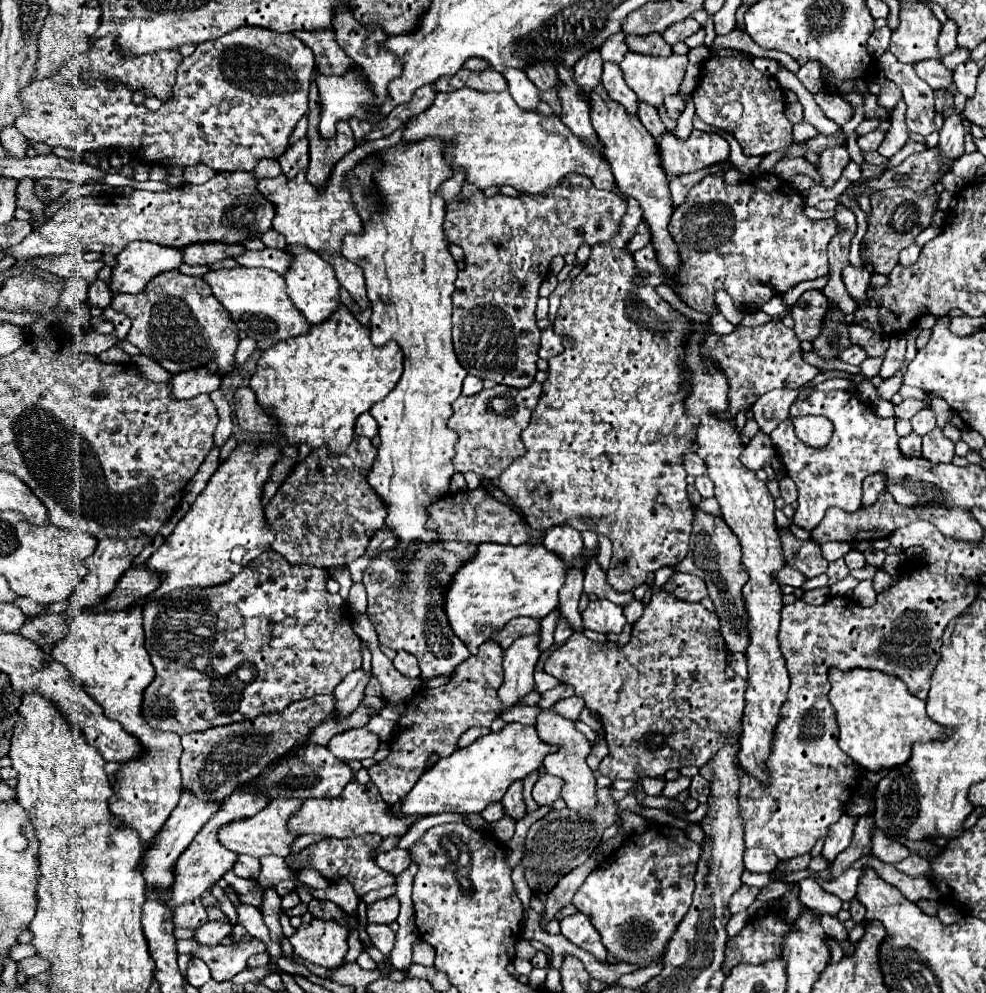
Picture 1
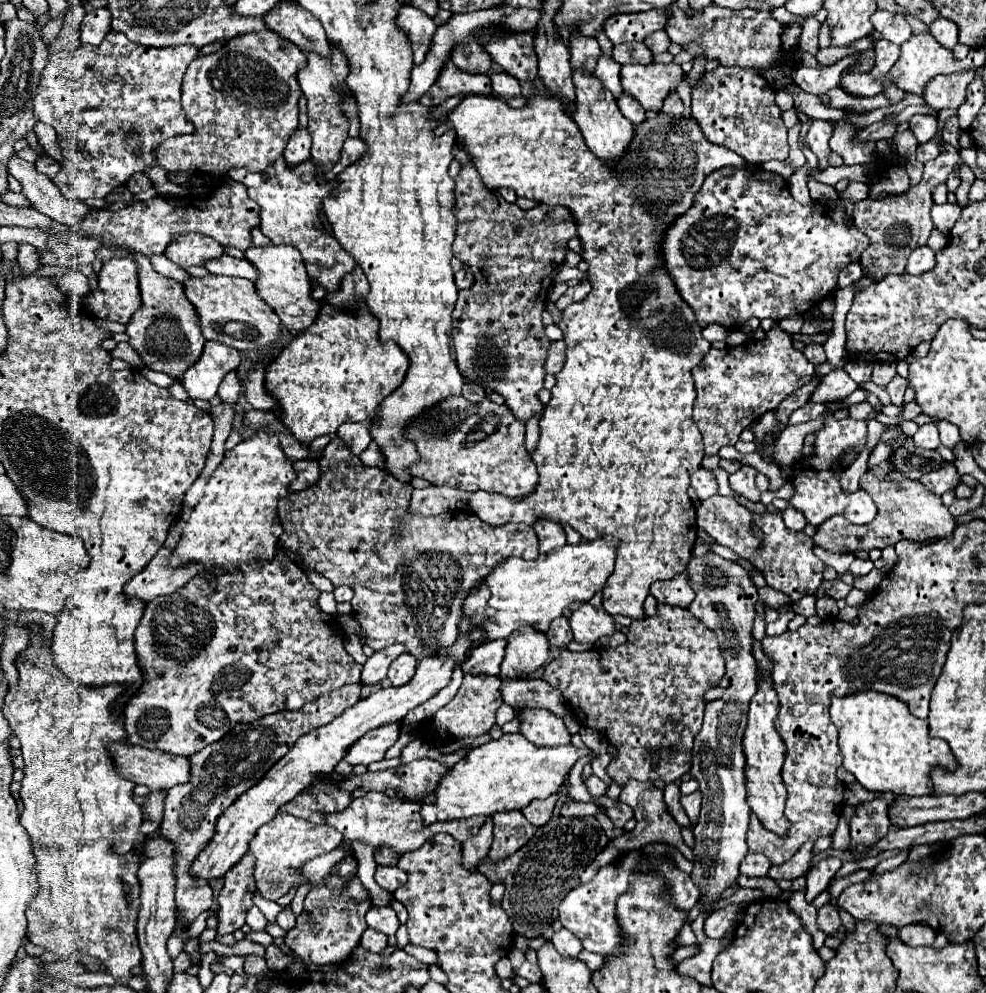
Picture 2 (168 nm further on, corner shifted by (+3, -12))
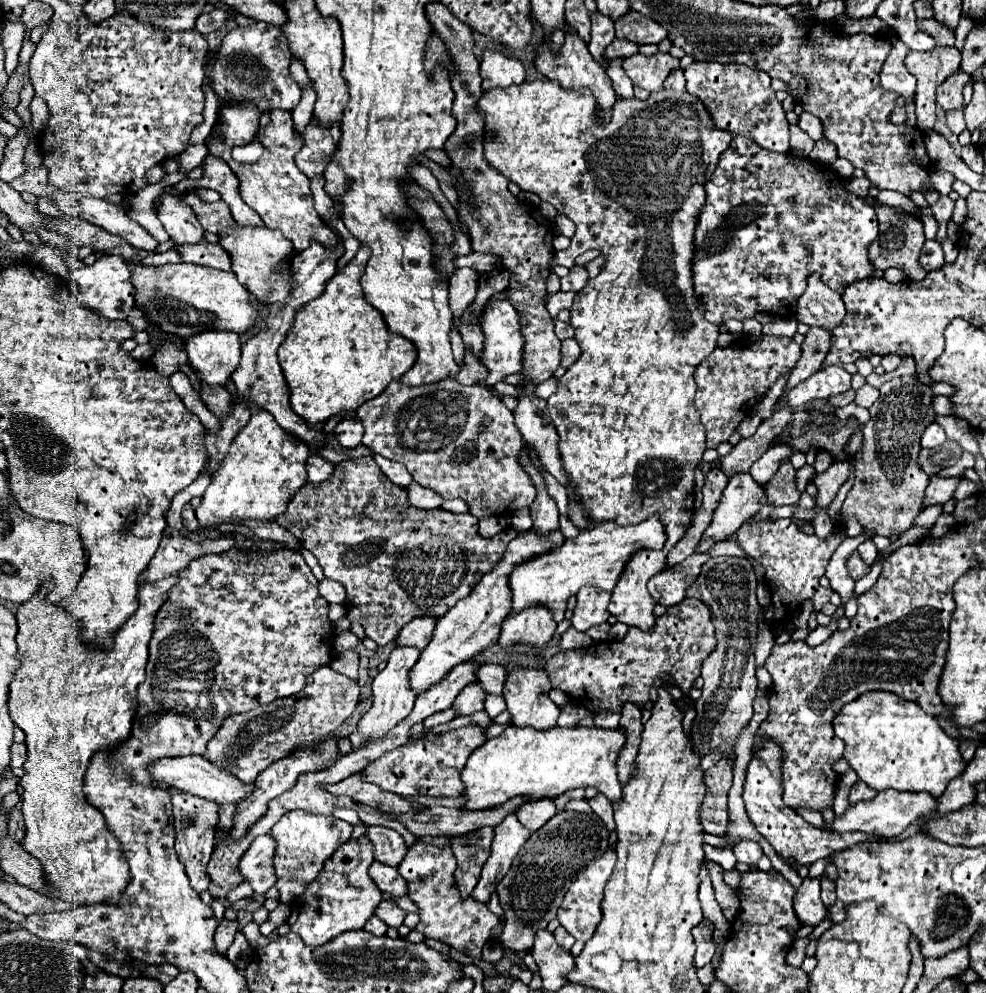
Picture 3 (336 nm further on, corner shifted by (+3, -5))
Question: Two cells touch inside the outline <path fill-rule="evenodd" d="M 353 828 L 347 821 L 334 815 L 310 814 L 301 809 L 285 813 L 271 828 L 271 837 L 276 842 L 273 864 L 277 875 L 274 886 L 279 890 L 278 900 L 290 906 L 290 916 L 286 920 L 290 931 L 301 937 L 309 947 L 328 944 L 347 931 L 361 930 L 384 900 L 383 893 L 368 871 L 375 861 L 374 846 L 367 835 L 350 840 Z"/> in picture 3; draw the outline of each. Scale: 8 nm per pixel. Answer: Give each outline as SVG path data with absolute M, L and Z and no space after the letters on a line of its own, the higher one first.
M296 809L284 814L271 828L271 837L276 842L273 856L274 871L277 875L275 888L279 890L279 901L289 905L301 896L311 881L315 880L323 869L325 861L341 845L350 841L353 826L334 815L310 814Z
M367 835L350 840L337 848L324 863L323 869L307 890L293 900L290 916L286 920L291 932L297 934L309 947L328 944L336 936L347 931L361 930L373 917L384 895L369 875L369 868L375 861L374 846Z

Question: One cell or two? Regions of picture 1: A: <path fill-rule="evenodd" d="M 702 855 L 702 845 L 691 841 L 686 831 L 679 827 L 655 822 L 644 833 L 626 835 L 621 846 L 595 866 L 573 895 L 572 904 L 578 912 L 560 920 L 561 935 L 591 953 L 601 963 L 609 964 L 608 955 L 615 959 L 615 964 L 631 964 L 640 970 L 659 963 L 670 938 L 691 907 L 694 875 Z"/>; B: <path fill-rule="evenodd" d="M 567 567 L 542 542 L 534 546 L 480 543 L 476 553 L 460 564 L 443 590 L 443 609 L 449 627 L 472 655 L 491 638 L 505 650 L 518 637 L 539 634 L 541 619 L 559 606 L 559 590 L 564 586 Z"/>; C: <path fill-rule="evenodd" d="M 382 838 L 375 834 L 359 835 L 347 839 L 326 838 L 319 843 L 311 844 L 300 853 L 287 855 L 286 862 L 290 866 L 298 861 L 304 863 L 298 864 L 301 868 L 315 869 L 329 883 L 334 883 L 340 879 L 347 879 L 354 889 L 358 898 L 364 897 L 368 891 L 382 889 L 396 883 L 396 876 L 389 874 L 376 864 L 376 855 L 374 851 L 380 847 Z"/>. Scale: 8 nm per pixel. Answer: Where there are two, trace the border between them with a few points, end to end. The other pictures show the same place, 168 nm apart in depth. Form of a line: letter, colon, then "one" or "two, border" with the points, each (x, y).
A: two, border (578, 912), (582, 913), (593, 924), (599, 934), (601, 943), (609, 954)
B: two, border (540, 620), (535, 617), (514, 617), (491, 637)
C: one

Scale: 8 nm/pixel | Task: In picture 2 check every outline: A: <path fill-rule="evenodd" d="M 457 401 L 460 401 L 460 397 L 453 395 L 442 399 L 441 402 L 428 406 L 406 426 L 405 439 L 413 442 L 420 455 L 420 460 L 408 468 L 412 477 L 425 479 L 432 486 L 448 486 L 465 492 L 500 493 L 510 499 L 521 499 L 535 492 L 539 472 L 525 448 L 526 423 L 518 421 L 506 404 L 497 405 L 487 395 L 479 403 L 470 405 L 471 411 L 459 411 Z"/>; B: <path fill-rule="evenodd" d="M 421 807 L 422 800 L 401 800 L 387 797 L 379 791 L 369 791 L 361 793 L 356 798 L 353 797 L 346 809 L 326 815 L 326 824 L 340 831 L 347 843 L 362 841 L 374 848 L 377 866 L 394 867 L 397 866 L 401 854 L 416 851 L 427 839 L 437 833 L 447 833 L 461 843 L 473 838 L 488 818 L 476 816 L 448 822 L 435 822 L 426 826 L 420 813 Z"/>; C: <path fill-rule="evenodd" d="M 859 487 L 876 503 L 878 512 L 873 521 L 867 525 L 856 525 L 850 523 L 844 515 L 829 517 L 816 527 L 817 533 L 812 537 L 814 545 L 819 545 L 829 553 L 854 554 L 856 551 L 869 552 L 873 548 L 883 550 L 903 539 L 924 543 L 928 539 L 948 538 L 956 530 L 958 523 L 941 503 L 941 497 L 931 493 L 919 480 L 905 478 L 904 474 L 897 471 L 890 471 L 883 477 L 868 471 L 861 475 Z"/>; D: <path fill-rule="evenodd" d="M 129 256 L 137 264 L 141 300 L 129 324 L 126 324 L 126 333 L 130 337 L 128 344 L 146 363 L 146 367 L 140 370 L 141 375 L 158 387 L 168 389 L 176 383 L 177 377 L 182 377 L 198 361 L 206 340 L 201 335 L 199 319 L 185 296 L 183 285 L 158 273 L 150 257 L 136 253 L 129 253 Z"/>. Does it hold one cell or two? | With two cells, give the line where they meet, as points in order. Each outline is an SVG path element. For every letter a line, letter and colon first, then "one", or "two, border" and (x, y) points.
A: one
B: two, border (375, 849), (378, 846), (384, 845), (396, 850), (400, 854)
C: one
D: two, border (146, 367), (165, 372), (175, 378)

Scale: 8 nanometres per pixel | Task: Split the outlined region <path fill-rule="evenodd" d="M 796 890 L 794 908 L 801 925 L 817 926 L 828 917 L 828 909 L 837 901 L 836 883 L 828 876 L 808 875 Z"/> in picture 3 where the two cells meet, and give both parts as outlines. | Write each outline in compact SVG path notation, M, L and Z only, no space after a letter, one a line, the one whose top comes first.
M808 875L796 890L794 908L801 925L817 926L828 917L828 908L820 897L821 880Z
M822 876L821 888L820 888L820 897L823 901L823 904L826 908L832 907L832 904L835 904L837 901L836 895L836 883L830 880L828 876Z

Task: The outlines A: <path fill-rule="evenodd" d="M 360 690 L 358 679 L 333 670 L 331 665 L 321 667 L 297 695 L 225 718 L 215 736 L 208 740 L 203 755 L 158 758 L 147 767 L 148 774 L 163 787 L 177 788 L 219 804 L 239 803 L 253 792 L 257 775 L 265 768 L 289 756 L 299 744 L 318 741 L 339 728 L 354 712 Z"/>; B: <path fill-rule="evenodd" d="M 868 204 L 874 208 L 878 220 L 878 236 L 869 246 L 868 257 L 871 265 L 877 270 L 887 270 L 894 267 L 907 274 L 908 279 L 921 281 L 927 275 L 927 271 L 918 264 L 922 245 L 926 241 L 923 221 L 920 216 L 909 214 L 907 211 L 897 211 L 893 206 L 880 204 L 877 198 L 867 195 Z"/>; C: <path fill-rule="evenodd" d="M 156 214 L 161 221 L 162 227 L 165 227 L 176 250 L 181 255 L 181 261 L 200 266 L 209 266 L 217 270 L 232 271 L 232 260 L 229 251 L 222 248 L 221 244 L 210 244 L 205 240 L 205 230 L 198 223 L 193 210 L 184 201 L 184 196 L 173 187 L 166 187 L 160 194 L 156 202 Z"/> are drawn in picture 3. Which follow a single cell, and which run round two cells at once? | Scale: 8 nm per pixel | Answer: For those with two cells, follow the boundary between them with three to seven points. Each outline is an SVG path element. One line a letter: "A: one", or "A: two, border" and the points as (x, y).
A: two, border (202, 757), (212, 763), (225, 767), (243, 783), (253, 784)
B: one
C: two, border (204, 240), (190, 243), (176, 247)

